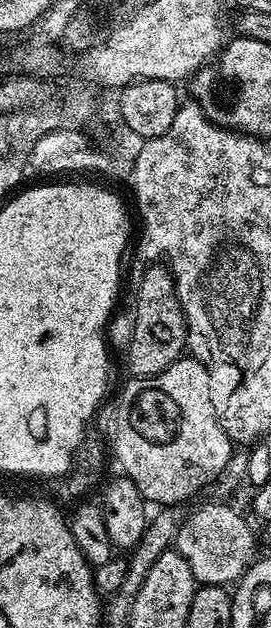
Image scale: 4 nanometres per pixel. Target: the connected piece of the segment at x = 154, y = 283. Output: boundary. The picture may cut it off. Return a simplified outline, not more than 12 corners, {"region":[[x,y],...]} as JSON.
{"region":[[153,262],[137,284],[129,368],[154,376],[190,339],[173,273]]}

